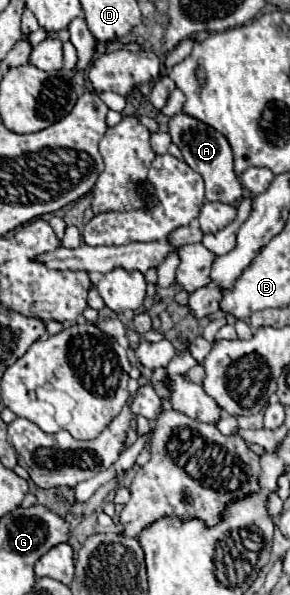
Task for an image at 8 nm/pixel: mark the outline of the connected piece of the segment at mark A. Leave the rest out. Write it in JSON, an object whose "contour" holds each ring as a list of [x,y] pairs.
{"contour":[[[179,112],[169,118],[169,134],[173,138],[173,144],[179,146],[185,164],[193,168],[197,174],[203,176],[205,180],[205,198],[209,202],[223,202],[223,204],[239,204],[243,198],[243,188],[233,172],[233,152],[227,142],[227,138],[217,132],[215,128],[207,126],[205,122]]]}

